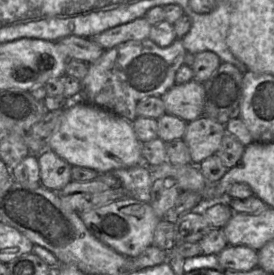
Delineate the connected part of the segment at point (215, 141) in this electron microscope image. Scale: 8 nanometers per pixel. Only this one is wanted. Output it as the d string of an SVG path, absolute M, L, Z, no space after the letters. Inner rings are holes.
M201 116L187 123L183 140L189 148L191 164L198 166L203 160L217 153L226 133L225 125Z

